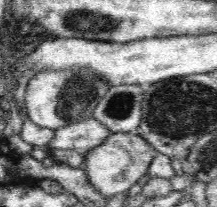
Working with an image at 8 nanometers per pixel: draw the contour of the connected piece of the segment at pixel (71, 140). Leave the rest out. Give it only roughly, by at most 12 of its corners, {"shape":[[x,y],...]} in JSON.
{"shape":[[91,117],[56,129],[46,145],[85,156],[112,132]]}

